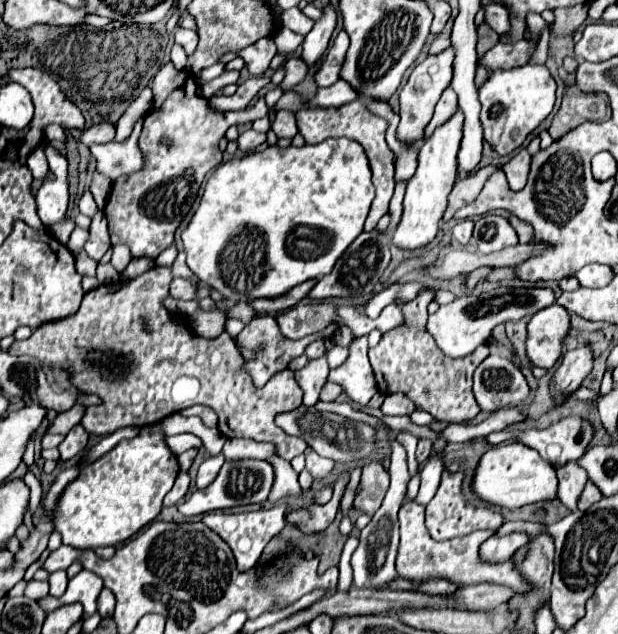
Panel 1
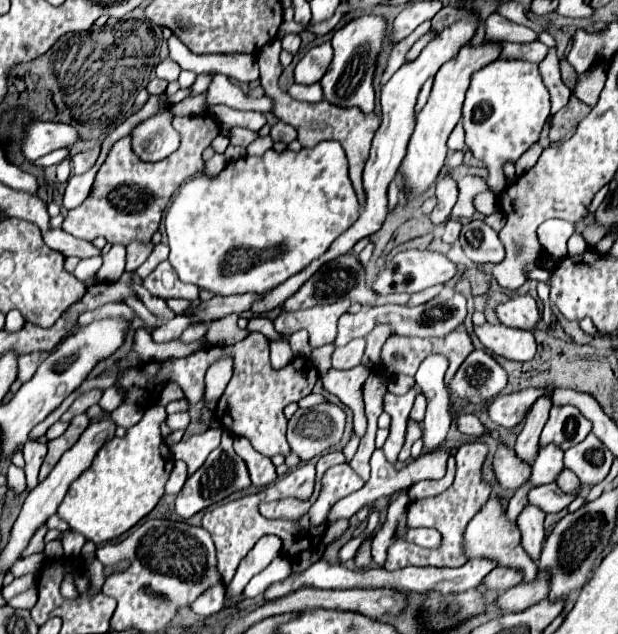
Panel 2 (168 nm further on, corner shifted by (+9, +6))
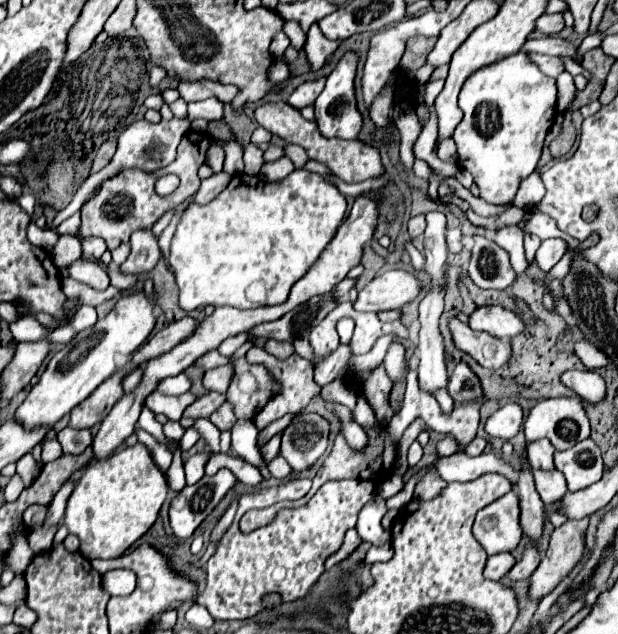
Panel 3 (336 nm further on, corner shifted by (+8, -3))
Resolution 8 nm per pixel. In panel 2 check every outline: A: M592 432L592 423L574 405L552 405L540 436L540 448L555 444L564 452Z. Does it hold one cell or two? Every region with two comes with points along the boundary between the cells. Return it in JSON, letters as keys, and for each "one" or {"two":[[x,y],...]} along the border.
{"A":"one"}

